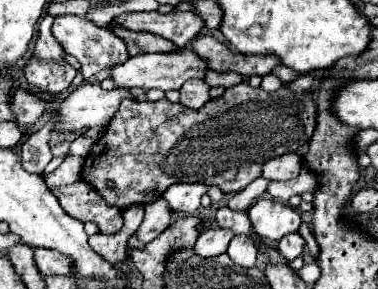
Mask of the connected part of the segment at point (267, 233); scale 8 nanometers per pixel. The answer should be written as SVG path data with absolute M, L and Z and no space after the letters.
M258 200L246 212L252 220L254 230L262 238L268 238L272 242L278 242L286 234L298 232L300 224L302 224L300 212L296 212L294 208L290 208L286 204L272 202L272 200Z

